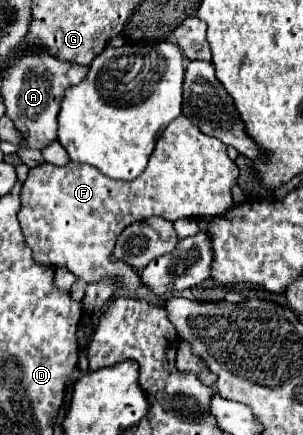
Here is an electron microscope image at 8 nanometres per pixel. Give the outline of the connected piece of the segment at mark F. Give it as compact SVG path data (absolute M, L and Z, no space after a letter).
M181 115L157 139L147 169L133 183L113 183L95 167L79 163L67 163L63 167L43 163L33 167L21 191L19 223L25 245L33 251L37 263L67 267L85 285L109 279L115 281L119 291L139 291L143 287L141 275L131 265L113 257L113 247L121 231L151 215L169 221L223 215L235 207L231 189L237 185L237 177L239 169L227 157L223 143L201 133Z

